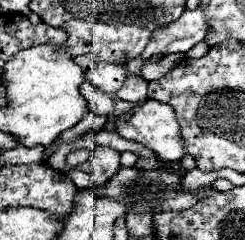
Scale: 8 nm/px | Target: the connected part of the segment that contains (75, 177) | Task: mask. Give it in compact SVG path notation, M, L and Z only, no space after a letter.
M71 170L67 172L67 175L71 178L71 180L77 185L79 189L87 188L93 185L93 180L91 175L79 170Z

